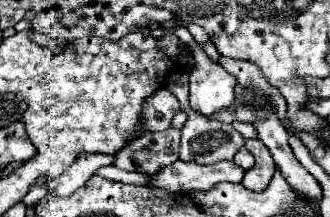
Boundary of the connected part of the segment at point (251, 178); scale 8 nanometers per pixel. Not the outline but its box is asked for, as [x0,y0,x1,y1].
[242,139,274,191]

